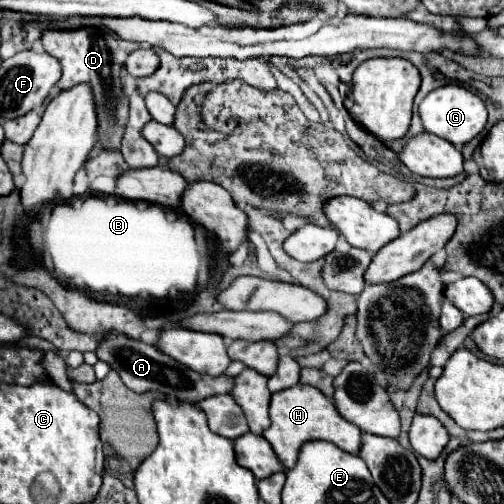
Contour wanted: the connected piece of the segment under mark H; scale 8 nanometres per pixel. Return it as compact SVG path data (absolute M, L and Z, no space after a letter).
M296 385L296 387L284 389L280 393L274 393L272 401L270 401L270 419L272 419L272 425L264 431L264 437L288 469L292 469L296 465L302 443L308 443L314 439L330 441L346 453L354 453L354 455L360 453L362 431L354 423L346 421L334 409L334 403L324 393L316 391L314 387Z

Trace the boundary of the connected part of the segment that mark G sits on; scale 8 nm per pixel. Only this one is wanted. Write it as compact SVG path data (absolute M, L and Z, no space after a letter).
M444 85L426 95L426 99L420 103L420 117L422 117L422 125L428 133L444 137L446 141L460 147L464 143L472 141L486 127L488 111L486 111L484 101L476 93L472 93L460 85Z

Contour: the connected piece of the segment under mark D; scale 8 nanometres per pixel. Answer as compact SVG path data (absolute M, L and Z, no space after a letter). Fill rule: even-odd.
M82 27L72 31L62 29L46 29L42 33L44 49L54 55L62 65L62 79L58 81L58 89L70 89L78 83L90 83L96 93L98 105L98 139L106 149L118 149L120 139L124 135L124 127L128 121L128 97L122 93L120 87L120 47L116 35L102 27Z

